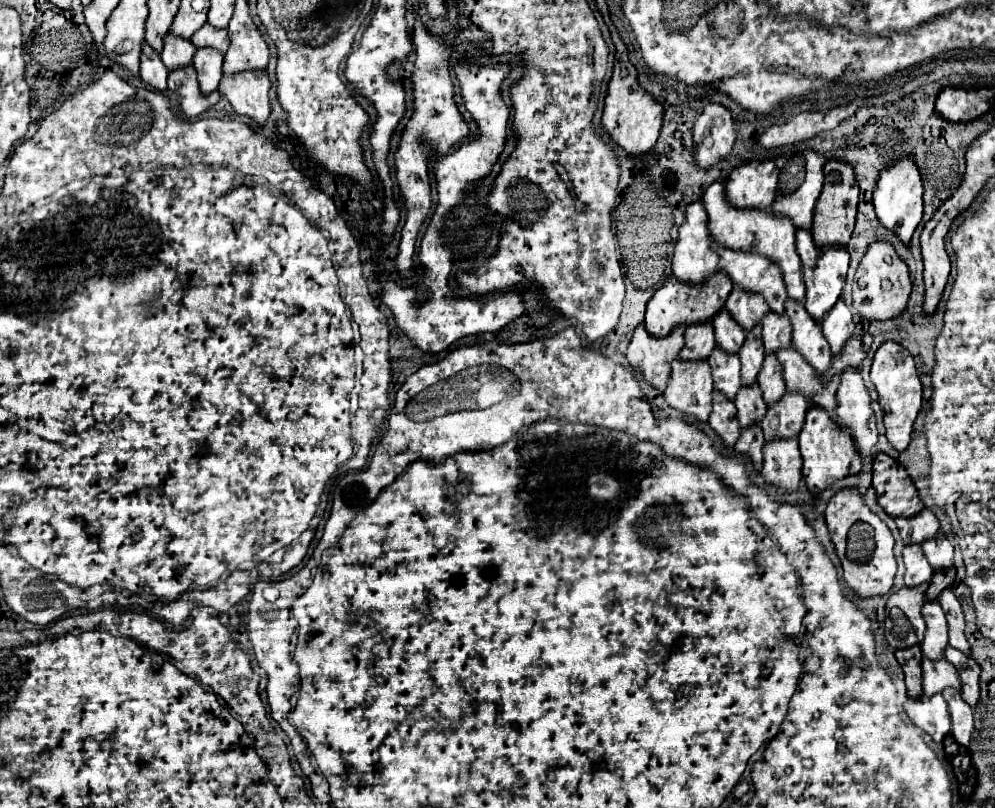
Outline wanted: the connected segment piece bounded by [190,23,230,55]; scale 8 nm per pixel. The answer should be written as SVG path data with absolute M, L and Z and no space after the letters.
M208 23L200 31L196 31L190 41L194 43L196 49L200 49L200 47L212 47L212 49L220 51L222 55L228 51L228 45L230 45L228 31L226 29L214 29Z

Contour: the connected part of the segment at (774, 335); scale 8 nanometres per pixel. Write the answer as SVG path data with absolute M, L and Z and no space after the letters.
M768 313L762 319L762 341L766 353L776 353L780 349L792 347L792 325L788 317Z

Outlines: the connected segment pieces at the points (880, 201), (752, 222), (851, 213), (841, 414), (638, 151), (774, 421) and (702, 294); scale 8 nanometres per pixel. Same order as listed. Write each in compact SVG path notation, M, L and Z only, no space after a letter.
M902 159L896 165L882 171L872 203L876 207L878 221L886 229L892 229L894 235L908 247L918 223L922 221L922 179L920 179L916 163L912 159Z
M716 181L706 189L706 193L702 197L702 205L704 205L704 211L708 215L706 227L708 227L710 239L714 243L718 243L726 249L744 251L744 253L758 253L758 255L770 257L782 271L788 297L798 301L798 303L804 301L806 287L804 287L800 257L798 257L796 247L794 247L796 229L794 229L792 221L788 221L786 217L782 219L782 217L776 217L776 215L760 213L760 211L738 211L738 209L734 209L724 197L724 181Z
M828 161L824 165L824 187L814 207L814 223L810 229L814 243L818 247L822 245L846 247L856 221L856 205L858 205L858 185L852 167L840 161Z
M858 369L844 371L836 399L836 421L840 423L840 427L848 427L848 431L852 431L852 439L856 439L856 449L860 451L860 457L864 459L864 463L872 465L878 441L876 419L870 407L870 395Z
M627 55L617 56L611 80L608 83L608 94L605 99L602 129L612 137L612 141L622 147L632 159L648 153L658 139L662 125L662 105L656 103L644 89L640 89L637 71Z
M786 393L780 403L768 407L766 417L760 427L764 431L764 439L792 439L800 435L800 427L804 425L808 411L808 401L800 393Z
M714 275L712 279L708 279L708 283L702 285L686 285L686 283L678 283L674 277L670 277L662 289L658 289L652 299L648 301L646 307L646 331L652 337L664 337L670 335L678 325L698 325L698 323L708 323L714 319L716 313L720 313L724 309L724 303L728 299L732 291L732 283L728 281L726 275Z

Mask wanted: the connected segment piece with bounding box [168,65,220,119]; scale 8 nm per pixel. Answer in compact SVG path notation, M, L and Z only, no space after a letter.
M192 65L182 67L182 69L174 69L168 75L168 89L180 97L180 111L188 119L198 117L200 113L204 113L210 105L218 103L218 99L220 99L218 91L214 91L208 97L204 97L200 93L200 87L196 81L196 71Z

